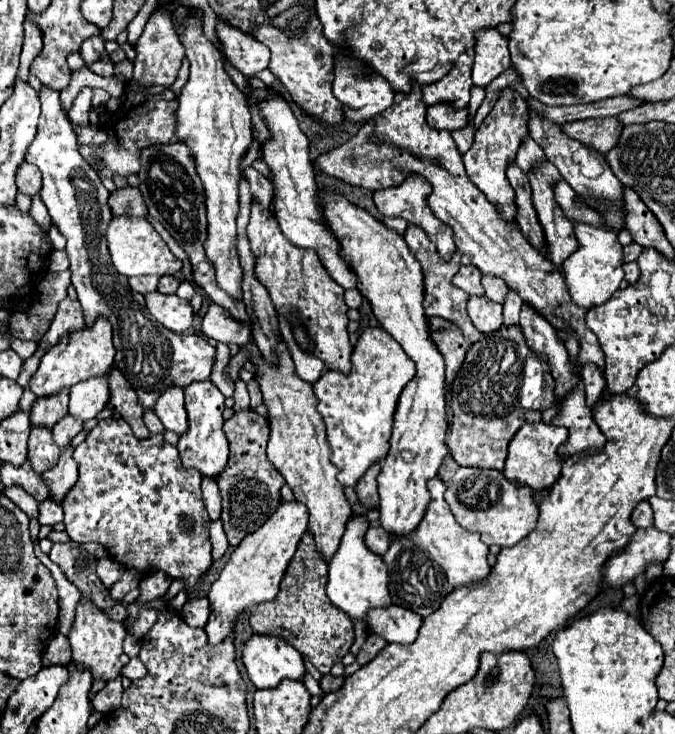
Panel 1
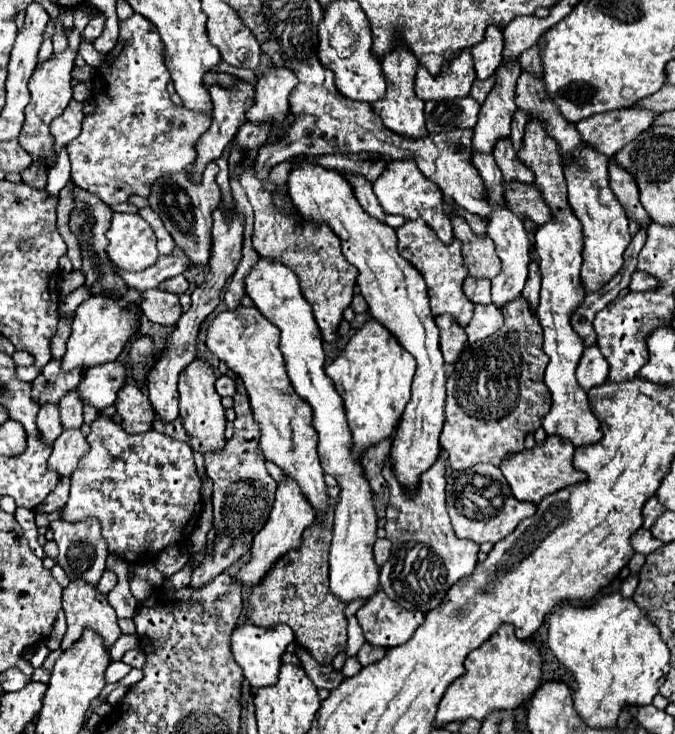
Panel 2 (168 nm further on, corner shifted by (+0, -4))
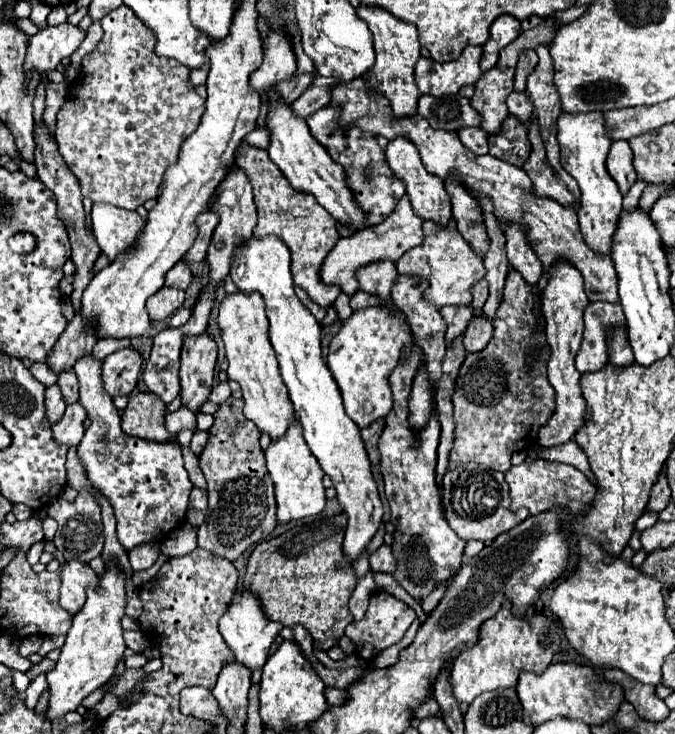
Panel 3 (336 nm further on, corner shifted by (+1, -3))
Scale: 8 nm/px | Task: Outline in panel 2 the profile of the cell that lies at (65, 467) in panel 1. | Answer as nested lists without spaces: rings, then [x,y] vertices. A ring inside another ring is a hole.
[[[62,431],[62,435],[54,441],[52,455],[48,459],[48,469],[56,471],[60,477],[70,477],[86,453],[88,441],[82,431]]]

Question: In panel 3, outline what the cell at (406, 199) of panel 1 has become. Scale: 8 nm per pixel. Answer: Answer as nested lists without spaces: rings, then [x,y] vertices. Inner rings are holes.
[[[395,138],[395,140],[389,140],[389,144],[385,148],[385,156],[387,156],[387,162],[389,162],[393,174],[405,182],[413,210],[425,220],[435,220],[439,224],[447,224],[451,218],[451,198],[445,192],[443,180],[435,178],[435,174],[427,172],[425,166],[421,164],[417,146],[411,144],[409,138]]]

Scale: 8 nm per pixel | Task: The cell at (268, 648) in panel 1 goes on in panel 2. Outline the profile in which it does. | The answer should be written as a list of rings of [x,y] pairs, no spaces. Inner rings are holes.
[[[244,623],[242,627],[234,629],[234,633],[232,633],[232,653],[234,653],[236,663],[242,667],[244,677],[248,679],[248,683],[254,689],[276,683],[276,679],[280,675],[280,667],[282,667],[282,657],[286,653],[286,647],[292,641],[294,641],[294,635],[292,635],[292,629],[288,625],[260,629],[252,623]]]

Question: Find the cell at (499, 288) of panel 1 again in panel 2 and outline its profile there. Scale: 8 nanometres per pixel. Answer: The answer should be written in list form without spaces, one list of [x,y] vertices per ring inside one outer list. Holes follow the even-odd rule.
[[[452,215],[454,237],[462,243],[464,265],[476,279],[492,281],[500,273],[500,259],[494,253],[494,243],[488,235],[474,235],[462,217]]]

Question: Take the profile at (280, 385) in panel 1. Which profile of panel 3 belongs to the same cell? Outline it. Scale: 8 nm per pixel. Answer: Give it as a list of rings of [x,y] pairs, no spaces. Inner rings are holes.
[[[255,292],[227,294],[219,304],[219,328],[227,350],[227,362],[229,362],[227,378],[239,382],[241,386],[243,400],[245,400],[243,412],[247,414],[249,420],[257,424],[259,430],[267,432],[273,440],[277,440],[279,436],[285,434],[285,430],[295,420],[295,412],[287,388],[279,374],[275,350],[269,342],[269,334],[267,334],[269,320],[265,316],[265,304],[261,294]]]

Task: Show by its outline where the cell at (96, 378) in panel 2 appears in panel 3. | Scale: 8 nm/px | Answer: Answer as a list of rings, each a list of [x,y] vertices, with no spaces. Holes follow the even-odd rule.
[[[133,348],[117,350],[103,360],[103,384],[111,396],[131,394],[143,368],[141,352]]]

